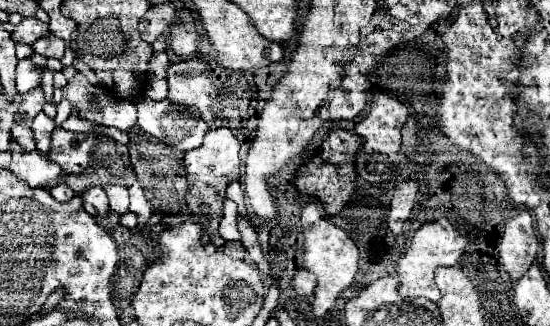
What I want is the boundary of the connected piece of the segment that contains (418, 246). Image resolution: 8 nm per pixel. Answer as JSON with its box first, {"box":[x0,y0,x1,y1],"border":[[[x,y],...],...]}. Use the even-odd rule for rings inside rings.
{"box":[399,218,469,302],"border":[[[439,218],[433,222],[427,222],[421,226],[421,230],[415,232],[415,238],[407,252],[403,254],[403,260],[399,260],[399,294],[403,298],[425,298],[431,302],[437,302],[441,298],[441,292],[435,284],[435,270],[439,266],[455,266],[463,254],[463,248],[467,248],[469,236],[459,232],[447,218]]]}

